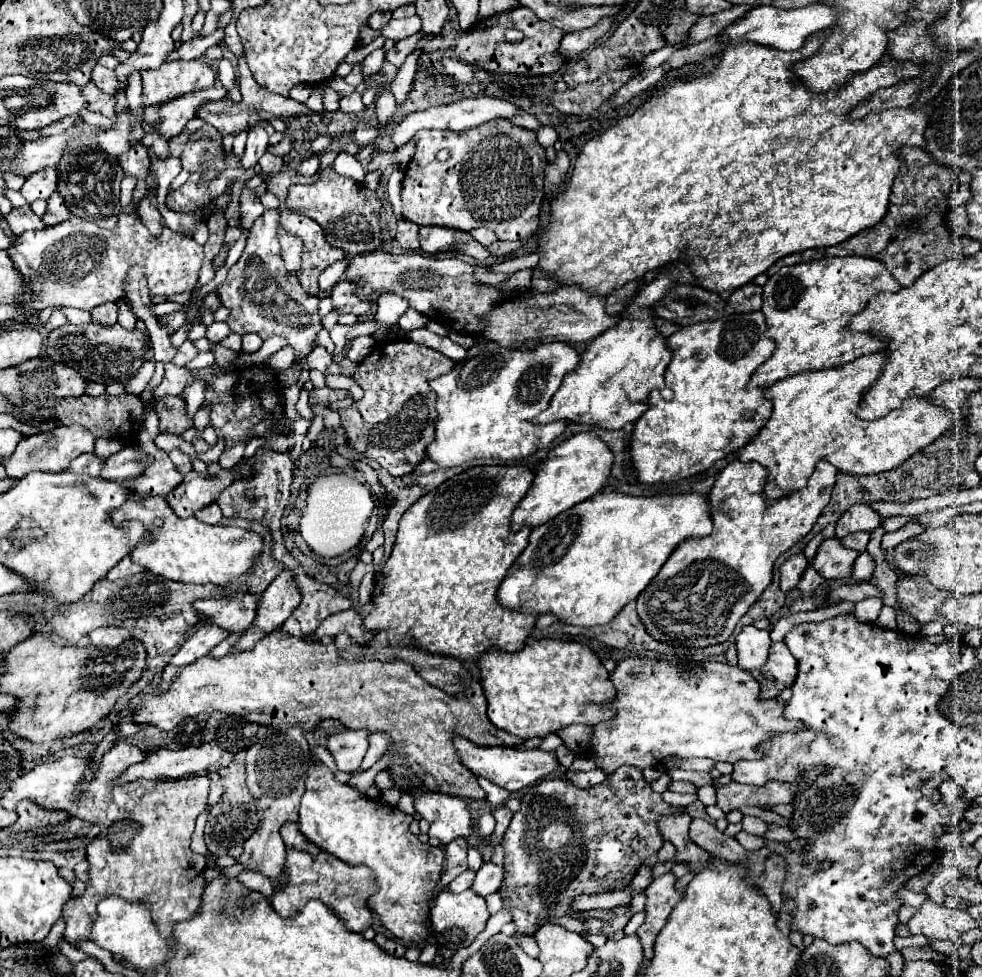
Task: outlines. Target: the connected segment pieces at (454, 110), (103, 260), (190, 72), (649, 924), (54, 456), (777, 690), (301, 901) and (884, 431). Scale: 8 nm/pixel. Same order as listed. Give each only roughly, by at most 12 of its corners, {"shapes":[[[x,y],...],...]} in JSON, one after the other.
{"shapes":[[[469,98],[409,114],[393,126],[407,144],[423,128],[469,130],[517,112],[511,102]],[[121,210],[113,230],[71,216],[7,254],[25,310],[125,298],[131,264],[151,296],[191,292],[203,248],[157,238]],[[203,60],[141,72],[143,104],[167,104],[213,86]],[[673,874],[655,878],[645,890],[647,918],[637,936],[643,956],[653,958],[653,942],[681,900]],[[83,426],[25,436],[3,466],[9,478],[63,472],[93,452]],[[773,642],[767,664],[751,674],[771,700],[795,682],[797,660]],[[287,848],[289,884],[269,898],[283,918],[317,898],[347,930],[373,924],[373,872],[327,852]],[[885,354],[785,378],[735,456],[765,466],[765,500],[803,490],[819,460],[897,468],[953,428],[911,398],[859,420]]]}

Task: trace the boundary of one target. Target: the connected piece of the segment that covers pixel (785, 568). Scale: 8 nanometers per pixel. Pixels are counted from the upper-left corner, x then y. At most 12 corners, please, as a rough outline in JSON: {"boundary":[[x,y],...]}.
{"boundary":[[803,554],[791,556],[781,566],[781,590],[797,588],[807,568]]}

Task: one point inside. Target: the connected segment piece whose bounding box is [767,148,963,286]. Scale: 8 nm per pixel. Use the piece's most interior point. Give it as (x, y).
(913, 236)

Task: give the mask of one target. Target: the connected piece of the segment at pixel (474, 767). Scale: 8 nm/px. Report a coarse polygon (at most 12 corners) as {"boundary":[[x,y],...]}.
{"boundary":[[455,738],[477,776],[517,792],[559,768],[555,752]]}

